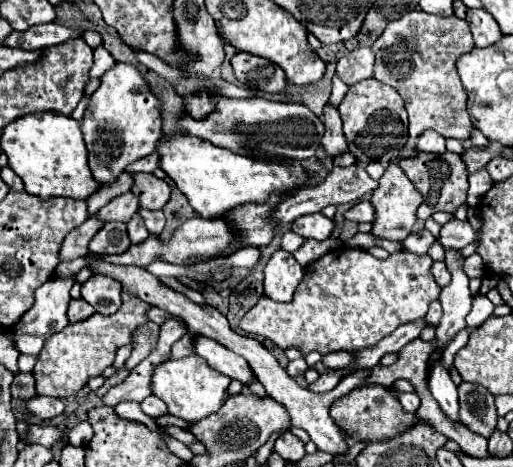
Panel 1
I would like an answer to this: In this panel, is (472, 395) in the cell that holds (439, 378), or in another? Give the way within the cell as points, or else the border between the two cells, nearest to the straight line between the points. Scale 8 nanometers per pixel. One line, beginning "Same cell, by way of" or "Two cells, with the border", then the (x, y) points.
Two cells, with the border (457, 387), (460, 403), (460, 423)

